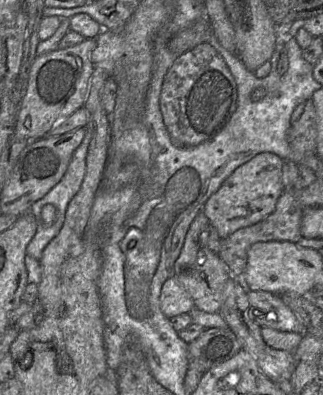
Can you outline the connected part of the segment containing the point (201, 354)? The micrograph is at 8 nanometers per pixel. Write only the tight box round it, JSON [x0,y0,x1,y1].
[188,328,241,372]

